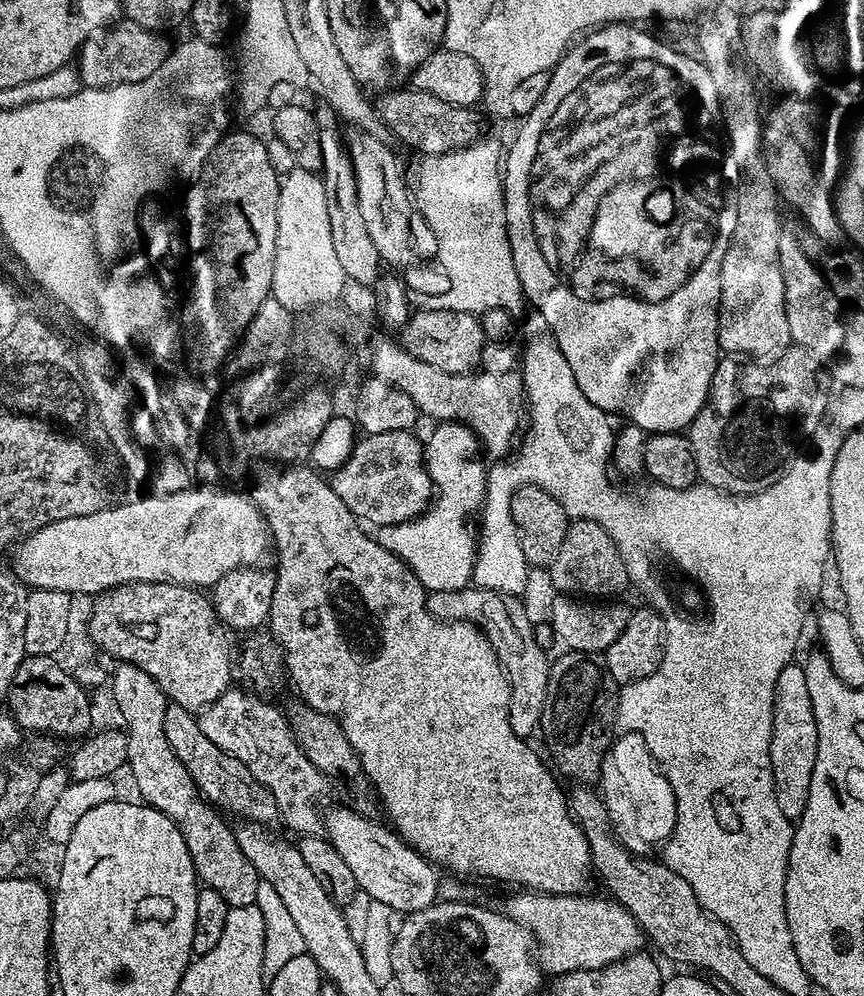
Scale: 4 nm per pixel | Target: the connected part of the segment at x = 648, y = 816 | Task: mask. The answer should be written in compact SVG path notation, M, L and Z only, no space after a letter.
M621 731L609 744L602 762L598 792L610 814L613 832L632 852L651 853L651 848L659 849L672 836L676 825L674 790L637 732Z

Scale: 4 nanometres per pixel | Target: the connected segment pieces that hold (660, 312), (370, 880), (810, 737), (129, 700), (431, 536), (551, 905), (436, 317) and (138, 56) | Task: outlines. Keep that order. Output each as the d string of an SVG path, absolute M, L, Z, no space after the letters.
M617 22L589 31L569 47L552 69L546 94L542 94L542 98L538 98L538 106L534 106L534 110L519 121L520 129L512 145L509 148L507 145L502 160L506 230L524 299L542 314L542 318L546 318L558 342L558 350L566 354L566 362L570 362L570 370L574 370L578 390L582 390L582 394L586 394L586 398L590 398L590 402L603 412L617 412L625 416L623 419L627 423L636 424L645 434L683 433L702 410L714 370L722 356L718 338L720 271L732 237L729 219L738 216L736 188L730 184L720 192L720 156L728 162L732 155L728 149L728 138L724 135L718 93L714 91L710 70L706 70L695 55L687 56L660 40L648 40L647 34L640 28L643 27L632 22Z
M343 806L335 807L329 812L327 809L322 828L334 850L338 850L346 866L350 866L350 874L354 874L357 889L365 891L372 900L386 903L396 914L426 910L431 904L437 903L436 891L440 880L433 865L414 851L401 836L397 836L391 827L383 823L380 825L379 819L359 816L357 812L351 812Z
M793 662L778 674L774 690L774 714L772 715L772 737L770 738L770 762L774 778L774 794L778 798L778 807L790 821L799 820L806 810L806 798L810 798L810 778L814 774L816 747L818 746L818 726L814 722L814 706L810 706L810 693L806 687L806 674L803 663Z
M117 663L115 667L116 669L113 667L110 672L112 700L116 703L121 718L124 719L122 728L128 734L128 762L126 768L127 771L132 771L132 780L136 783L137 790L140 791L139 799L147 804L149 808L157 808L162 814L169 816L178 826L178 830L184 835L186 850L190 850L190 858L194 862L197 881L203 887L218 890L218 894L222 894L222 898L226 898L229 908L245 908L254 904L258 894L258 886L262 882L260 876L254 870L254 866L250 866L246 854L242 854L233 829L230 826L228 828L223 820L225 817L201 796L194 778L190 778L186 766L182 766L182 762L178 762L174 750L166 742L164 718L170 703L168 695L160 688L160 683L157 680L150 678L150 674L146 674L146 670L126 663Z
M440 422L435 425L436 429L429 434L428 440L423 441L424 446L424 464L428 468L428 473L432 479L432 486L434 489L434 499L428 508L421 516L415 516L413 520L407 520L401 524L381 524L375 529L374 538L380 544L383 544L386 550L390 550L390 554L394 554L398 559L406 565L416 575L418 582L428 592L457 592L463 588L469 587L473 583L473 568L476 565L477 545L478 545L478 528L473 522L472 515L474 517L484 507L484 495L487 492L487 474L488 468L486 463L484 464L485 457L482 455L482 445L477 440L475 434L473 434L465 424L458 424L455 422Z
M516 890L513 896L504 900L502 912L509 916L518 926L522 926L532 936L536 945L534 955L545 973L552 972L553 977L563 976L565 972L578 970L598 970L602 966L610 966L630 954L641 951L645 947L646 937L640 923L629 914L621 904L611 898L603 900L600 896L577 894L575 896L546 896L539 892Z
M421 307L421 312L413 311L402 329L402 347L414 358L438 366L447 372L470 372L480 363L482 348L486 343L479 319L471 312L454 310L434 310Z
M113 26L84 43L78 53L78 71L80 83L86 88L113 88L130 82L142 82L142 78L150 78L162 62L166 62L170 51L170 43L159 31L127 26Z

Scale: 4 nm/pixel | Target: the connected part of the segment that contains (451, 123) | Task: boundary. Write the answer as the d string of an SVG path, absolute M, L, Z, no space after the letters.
M401 86L395 90L388 90L379 101L375 101L374 107L376 115L380 118L380 123L385 129L389 128L402 143L414 151L420 152L424 156L441 156L457 152L460 148L471 148L477 140L481 139L480 116L476 113L475 107L459 108L450 102L442 102L442 98L434 98L434 94L426 94L422 90L411 86Z

